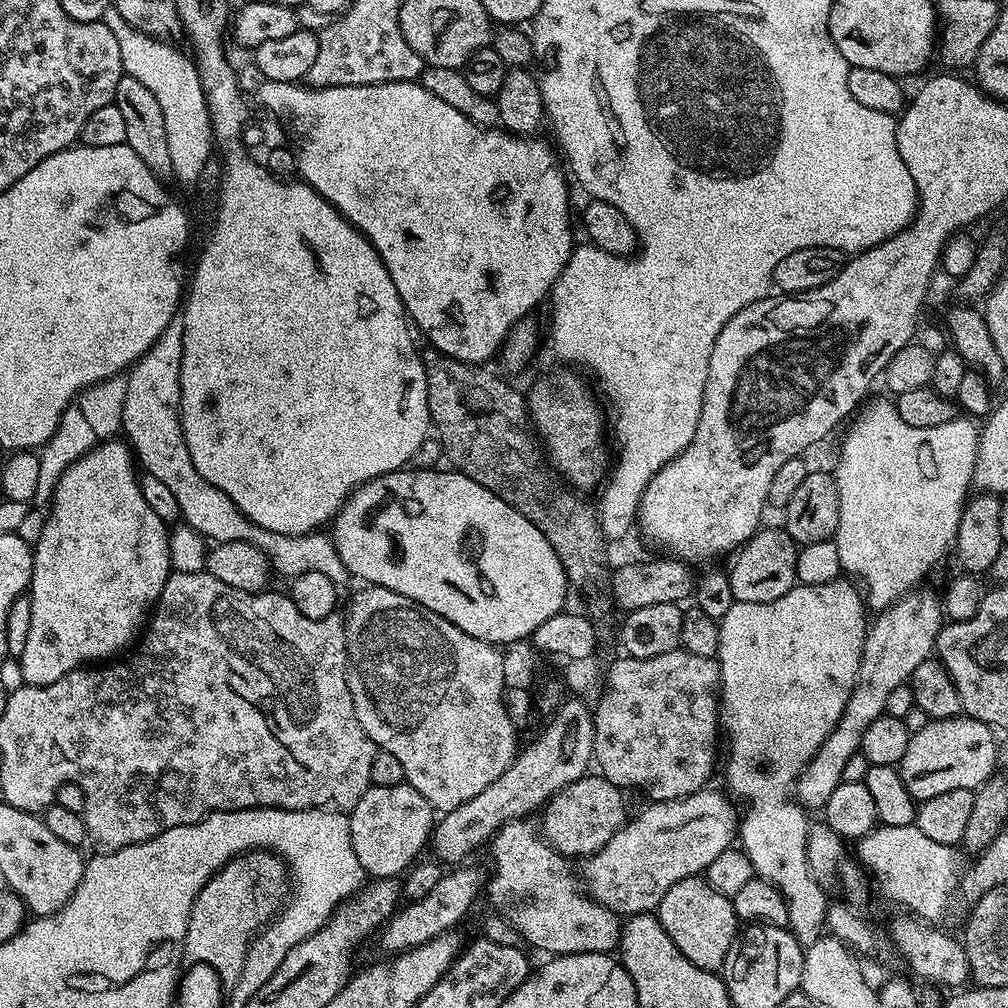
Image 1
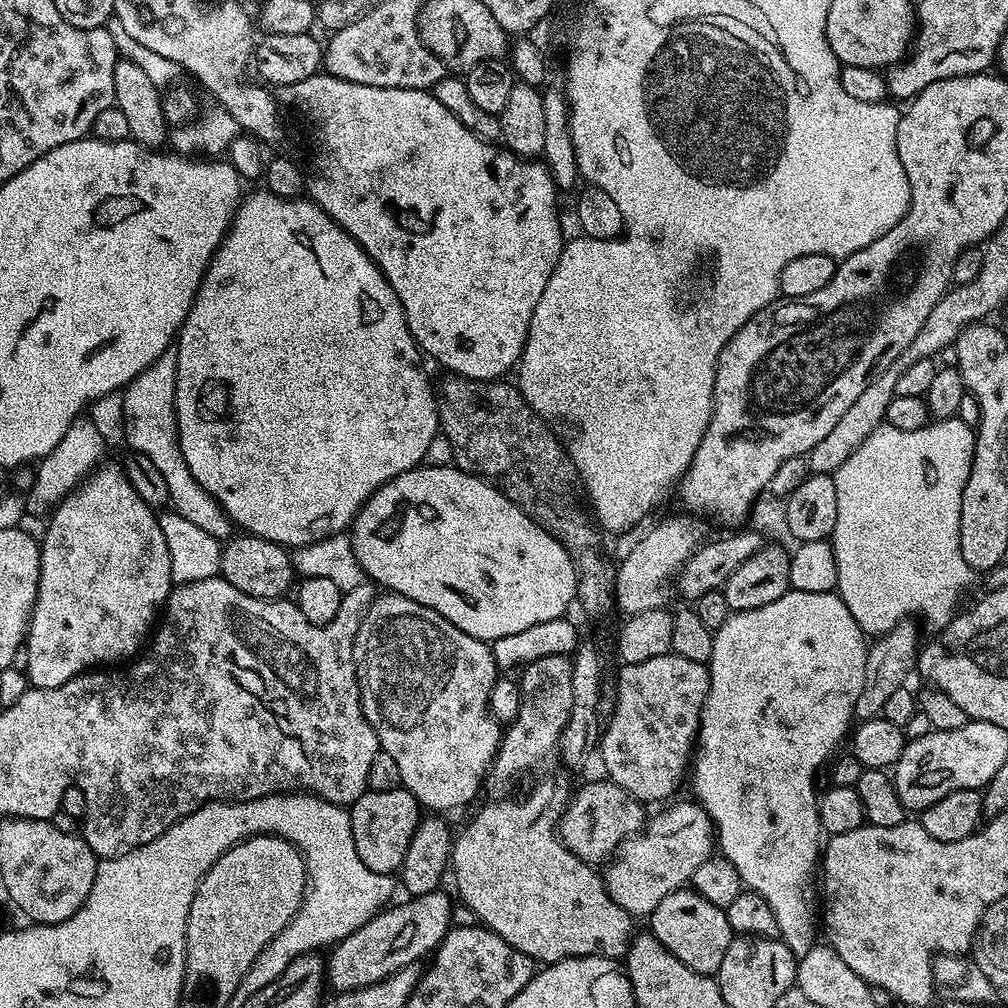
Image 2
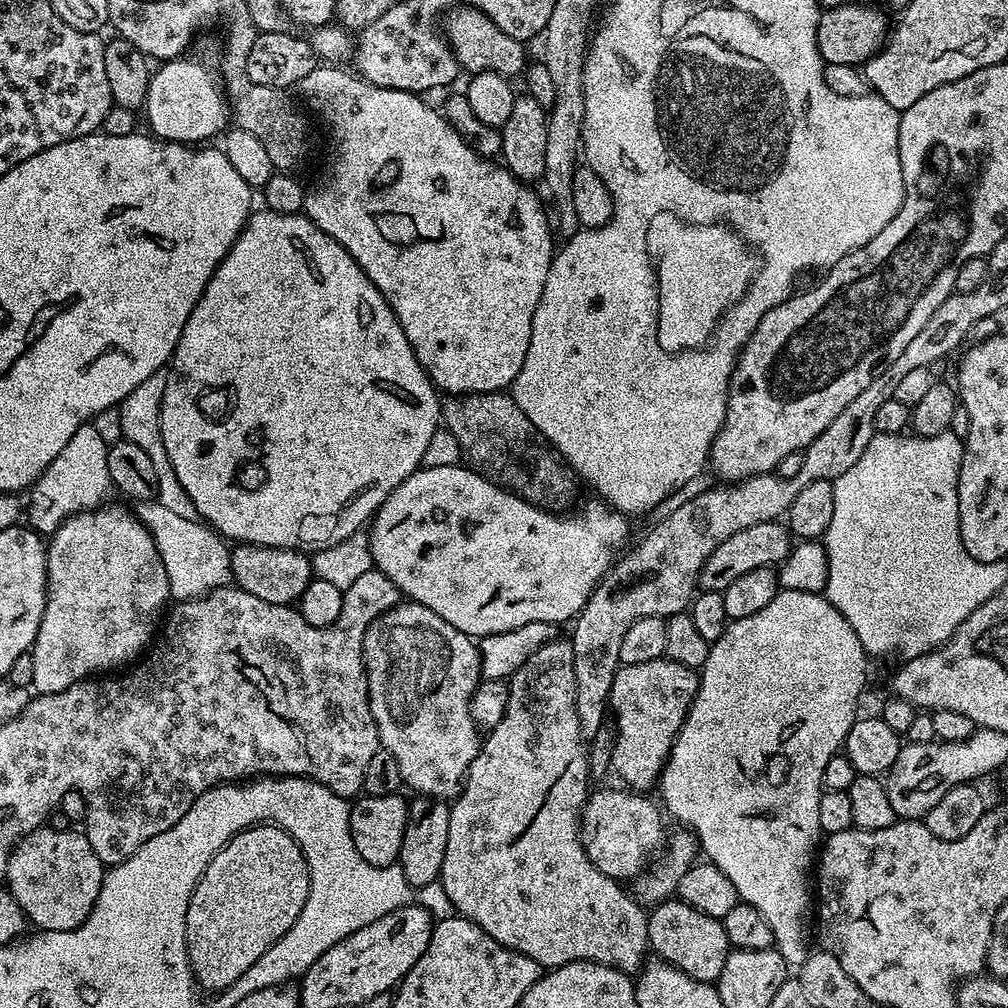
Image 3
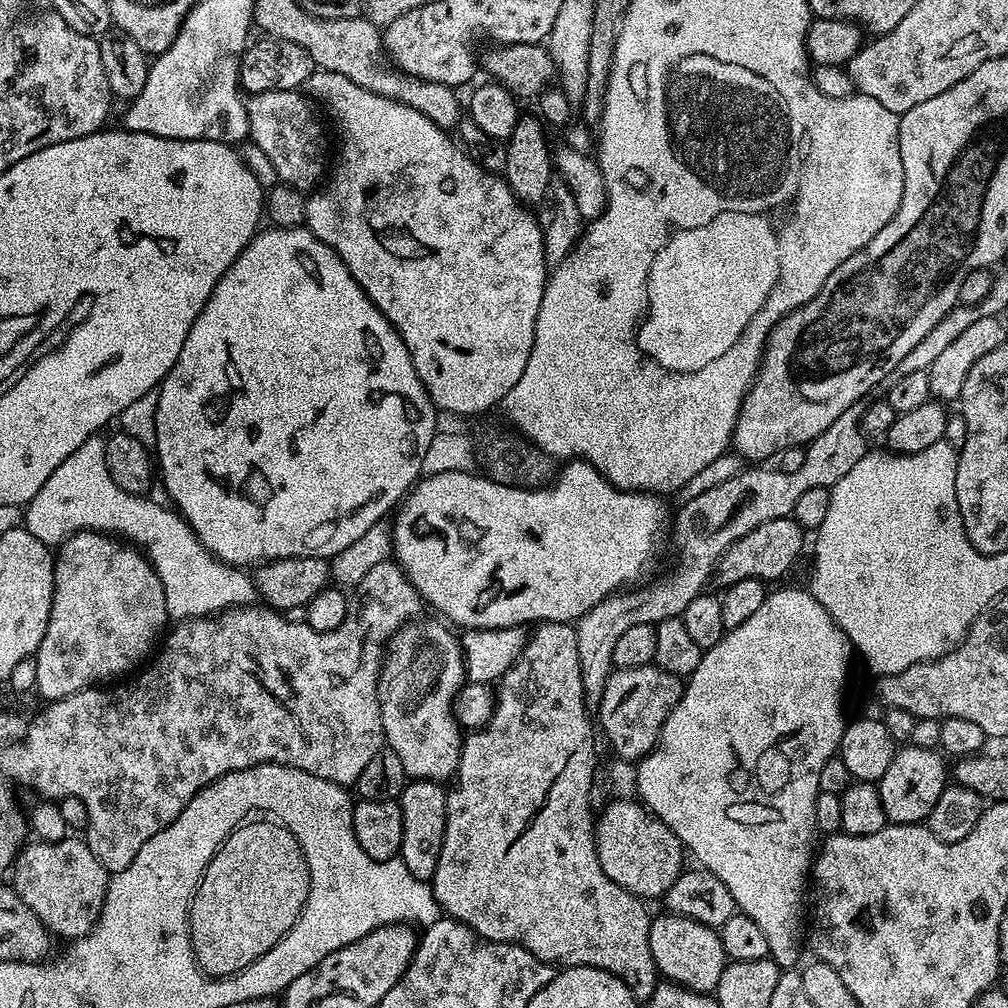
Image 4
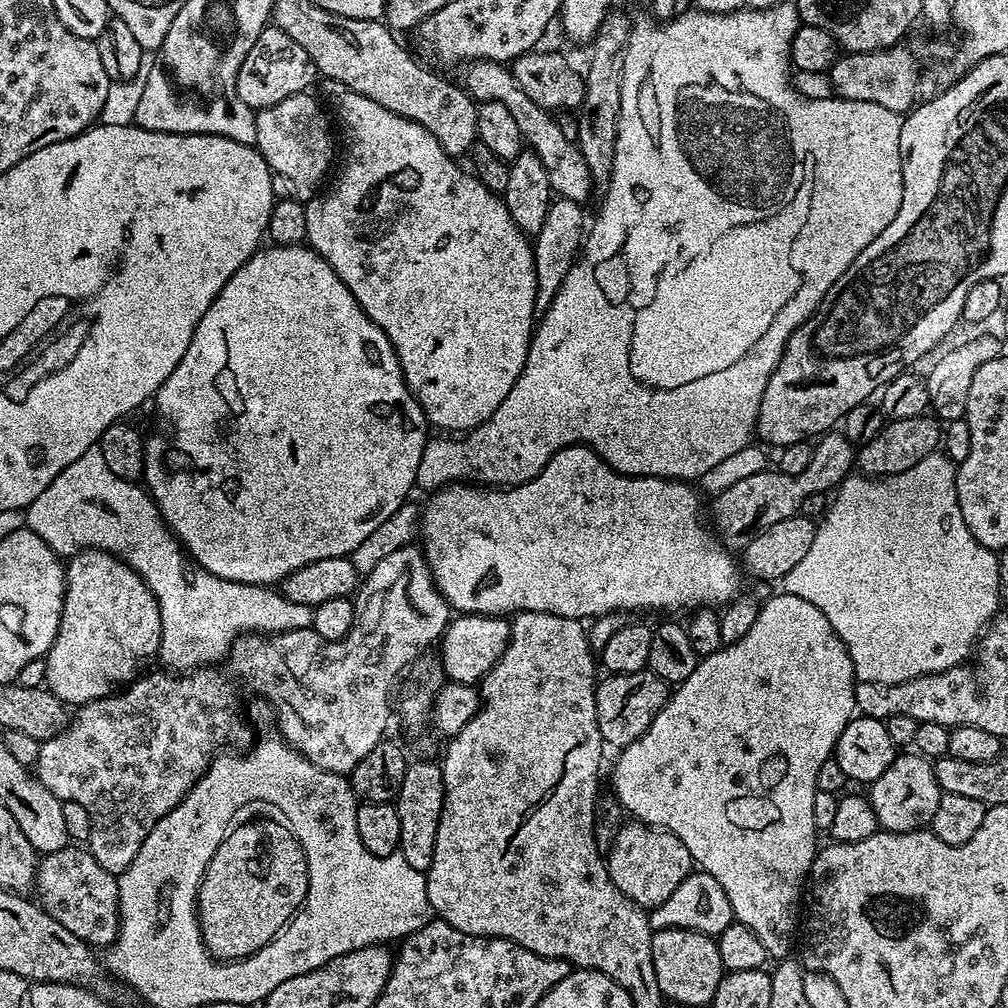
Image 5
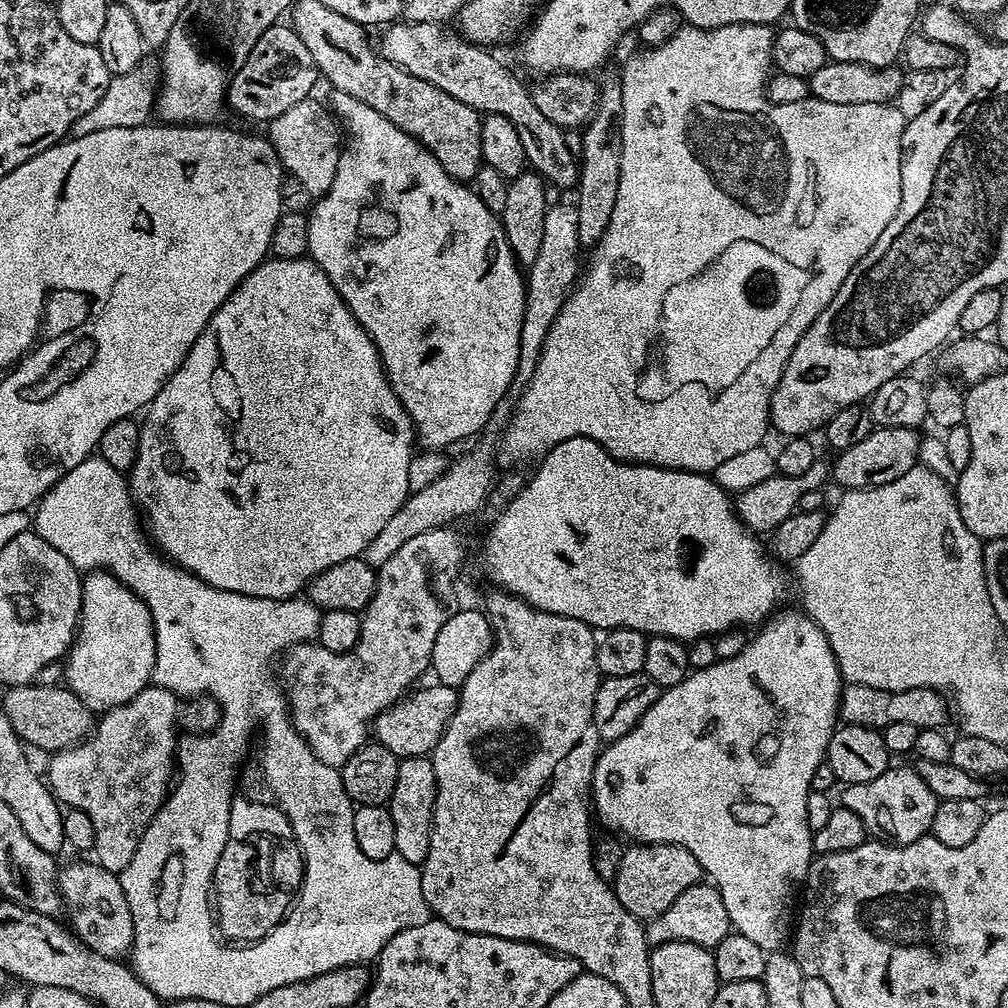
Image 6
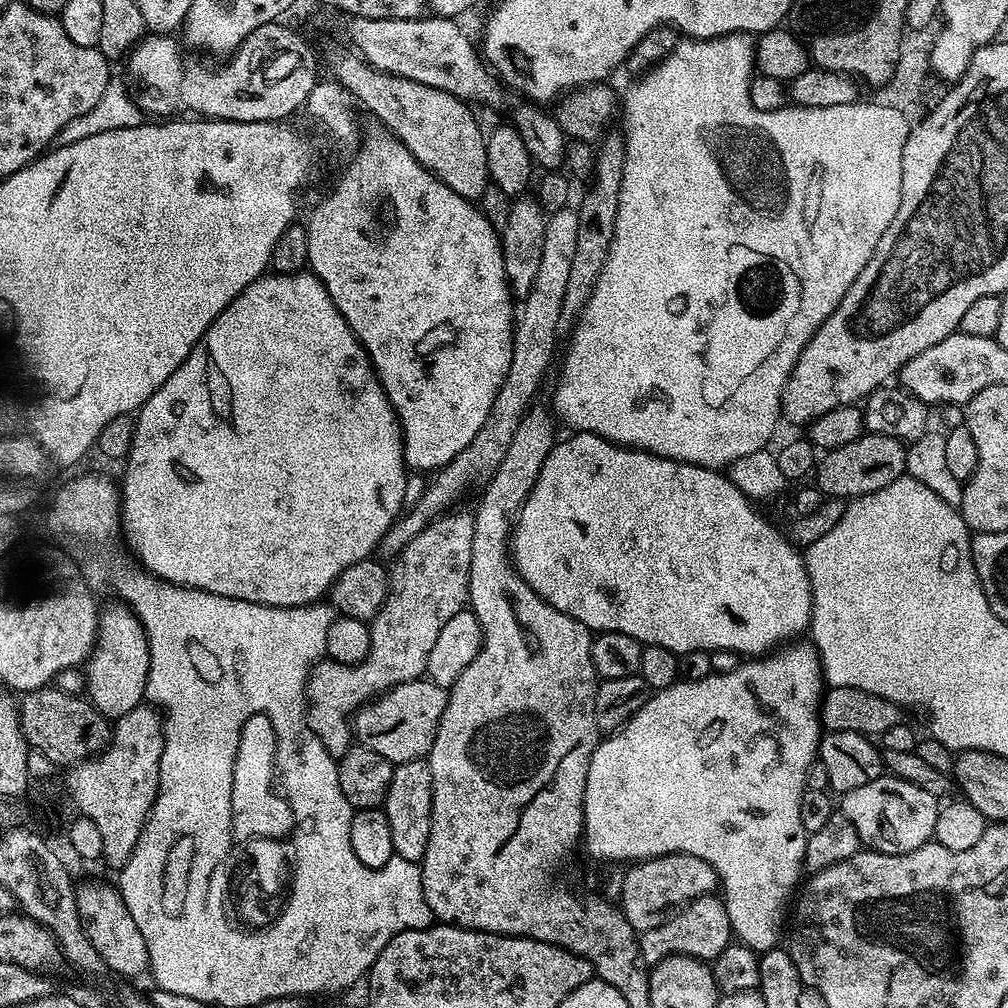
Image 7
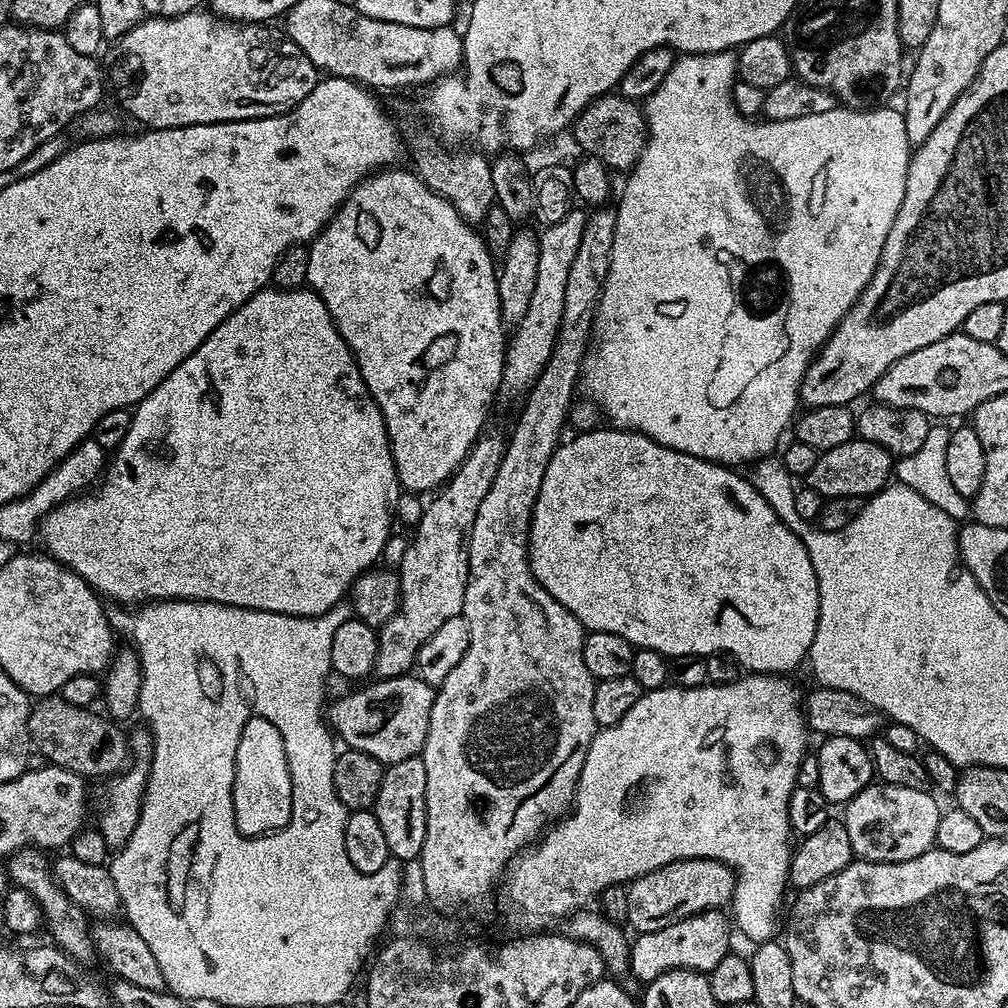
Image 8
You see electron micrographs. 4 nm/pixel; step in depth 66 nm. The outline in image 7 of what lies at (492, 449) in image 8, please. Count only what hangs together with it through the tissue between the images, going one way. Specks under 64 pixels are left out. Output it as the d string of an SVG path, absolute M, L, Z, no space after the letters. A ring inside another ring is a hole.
M449 510L431 520L395 558L388 577L388 597L379 614L370 622L370 650L362 662L339 664L325 658L313 666L308 676L308 721L330 755L339 758L353 747L352 719L369 700L375 700L402 682L419 680L427 673L430 649L438 639L438 630L442 630L442 626L446 626L454 614L465 611L468 604L470 546L474 542L474 515L471 511L456 511L460 510Z

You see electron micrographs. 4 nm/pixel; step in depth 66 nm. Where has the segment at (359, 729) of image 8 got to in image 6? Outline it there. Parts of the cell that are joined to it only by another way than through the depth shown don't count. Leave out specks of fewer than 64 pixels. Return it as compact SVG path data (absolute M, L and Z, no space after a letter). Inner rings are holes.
M432 682L429 688L417 687L389 706L374 721L375 743L386 746L395 756L428 756L442 738L445 726L456 709L457 689L439 682Z

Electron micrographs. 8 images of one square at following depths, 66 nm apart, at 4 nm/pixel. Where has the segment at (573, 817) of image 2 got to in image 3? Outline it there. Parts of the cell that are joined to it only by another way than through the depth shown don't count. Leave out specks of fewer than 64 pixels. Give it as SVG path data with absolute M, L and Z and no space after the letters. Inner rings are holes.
M600 788L597 792L595 789L589 795L580 811L580 841L590 862L594 862L602 874L612 880L632 882L665 847L665 817L655 799L647 800L647 795L620 788Z

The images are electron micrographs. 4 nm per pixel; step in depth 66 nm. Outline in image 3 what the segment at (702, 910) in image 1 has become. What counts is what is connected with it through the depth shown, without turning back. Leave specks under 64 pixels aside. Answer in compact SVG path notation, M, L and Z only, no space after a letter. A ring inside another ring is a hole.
M679 898L666 899L648 912L648 942L659 959L707 984L722 974L730 951L723 923L710 914L702 914L702 910L694 910L694 906Z

